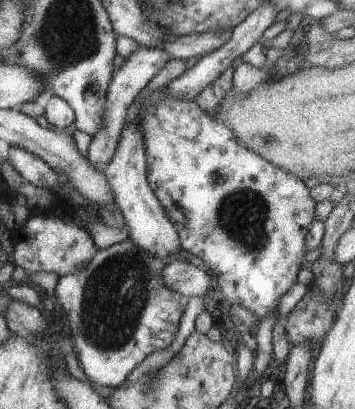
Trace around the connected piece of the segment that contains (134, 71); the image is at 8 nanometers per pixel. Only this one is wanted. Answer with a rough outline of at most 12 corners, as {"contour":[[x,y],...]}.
{"contour":[[138,46],[113,73],[88,160],[106,169],[135,96],[171,59]]}

